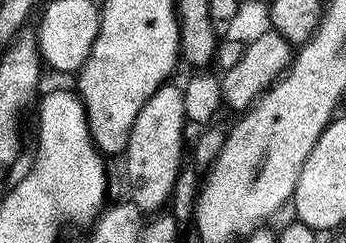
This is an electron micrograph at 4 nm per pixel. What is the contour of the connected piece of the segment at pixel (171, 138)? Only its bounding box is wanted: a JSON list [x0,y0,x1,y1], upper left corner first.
[124,84,188,214]

